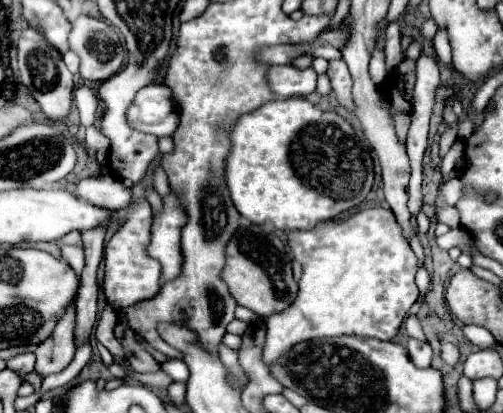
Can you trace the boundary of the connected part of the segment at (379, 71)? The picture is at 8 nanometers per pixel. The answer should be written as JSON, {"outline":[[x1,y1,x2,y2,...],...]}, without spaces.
{"outline":[[376,44,374,52,372,52,372,58,370,58,370,76,372,76,372,80,374,80,374,84,376,84,378,88,382,88,382,84,386,82,384,50,382,50,382,48,378,48,378,44]]}

